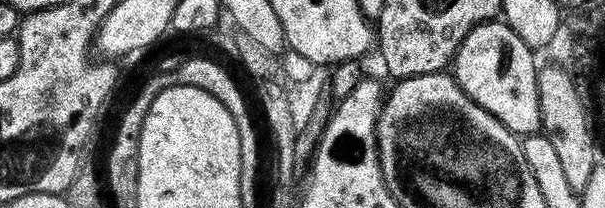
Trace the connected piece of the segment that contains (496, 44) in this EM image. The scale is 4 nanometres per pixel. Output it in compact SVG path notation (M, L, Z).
M491 21L481 23L472 28L468 37L458 47L452 64L454 80L490 115L494 115L519 137L533 135L542 126L540 117L540 97L538 96L538 72L539 64L534 64L535 52L517 35L505 21Z

